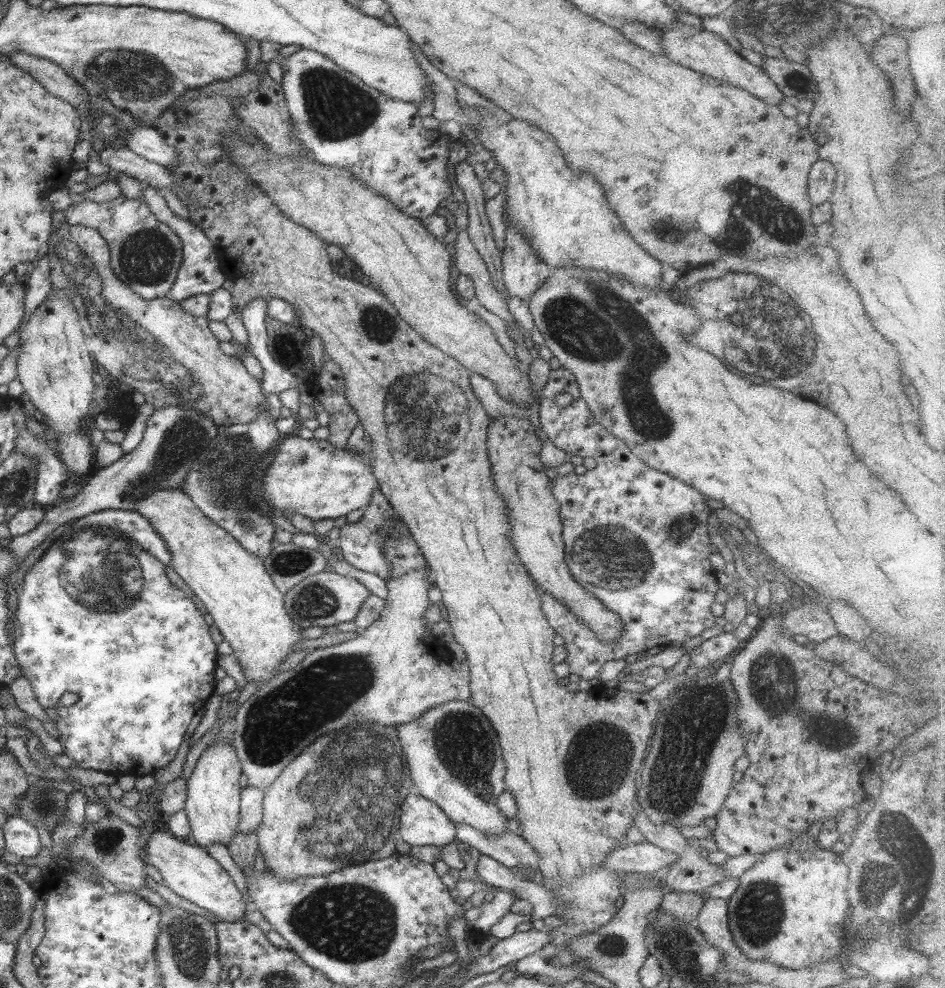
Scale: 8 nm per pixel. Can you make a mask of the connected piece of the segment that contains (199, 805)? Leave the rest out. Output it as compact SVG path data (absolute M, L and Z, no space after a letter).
M212 744L200 756L192 776L187 781L186 805L183 816L190 824L190 842L207 849L214 842L227 842L238 830L241 791L239 780L242 766L236 750L230 744Z

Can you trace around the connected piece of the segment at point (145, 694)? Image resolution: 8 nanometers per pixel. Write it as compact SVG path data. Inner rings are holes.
M91 526L79 530L74 536L58 543L54 550L44 553L27 571L24 583L19 587L13 650L19 666L22 666L21 674L32 685L36 700L44 709L56 708L57 713L53 715L53 721L56 723L56 730L59 734L57 739L62 747L66 748L64 755L84 770L96 770L115 776L133 775L138 778L154 775L158 770L170 765L178 755L184 736L188 732L190 720L196 716L198 710L205 709L207 700L215 694L215 685L218 681L214 674L218 666L219 654L217 644L212 641L204 614L196 607L192 601L193 598L188 597L182 589L168 579L165 566L156 557L142 550L134 540L130 539L120 531ZM66 692L76 694L78 700L68 707L59 706L60 697Z

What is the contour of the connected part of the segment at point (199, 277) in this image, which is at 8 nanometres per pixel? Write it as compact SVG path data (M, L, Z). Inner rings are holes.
M146 185L142 189L142 196L148 203L150 212L154 214L157 220L167 224L183 244L183 262L168 297L180 303L182 300L198 294L212 295L216 290L220 289L226 279L223 267L220 265L219 255L214 250L210 239L196 225L178 215L174 215L164 197L156 189Z

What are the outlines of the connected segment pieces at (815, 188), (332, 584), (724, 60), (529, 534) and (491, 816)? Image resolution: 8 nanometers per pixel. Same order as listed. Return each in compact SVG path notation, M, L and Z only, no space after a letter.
M818 159L809 172L808 196L812 204L822 204L830 199L834 190L836 169L831 162L826 159Z
M322 571L304 578L296 586L293 586L285 594L285 607L292 620L302 628L309 626L334 626L339 622L352 622L362 608L364 601L371 595L371 592L359 580L350 578L337 572Z
M677 21L673 24L671 30L664 30L659 34L660 44L665 50L664 54L670 60L673 60L672 62L686 66L695 72L704 73L710 77L725 81L736 88L749 92L752 96L768 104L779 105L784 102L785 94L767 76L763 68L750 63L716 33Z
M500 416L491 420L487 438L487 453L492 465L493 479L496 490L507 502L509 519L511 522L512 548L518 555L520 562L526 567L534 582L540 588L548 591L557 601L566 605L583 623L591 628L597 637L603 641L619 639L623 624L621 618L615 612L608 610L593 594L584 590L573 578L565 561L565 543L563 542L563 522L560 518L561 504L554 498L553 484L546 475L547 467L540 460L543 442L538 439L536 430L530 423L529 418L518 418L518 416Z
M450 701L444 704L439 704L434 708L429 708L418 720L409 722L408 724L398 724L396 726L398 736L400 739L400 746L404 746L404 758L406 758L406 764L409 768L409 777L411 783L415 786L416 793L422 795L424 798L434 802L447 816L452 823L464 823L472 827L472 829L479 830L483 834L502 834L507 832L506 820L507 818L500 811L500 808L496 806L496 800L500 798L501 794L506 791L504 784L504 778L506 775L506 763L503 760L502 750L500 748L500 742L497 732L493 729L488 717L479 709L476 708L470 701Z

